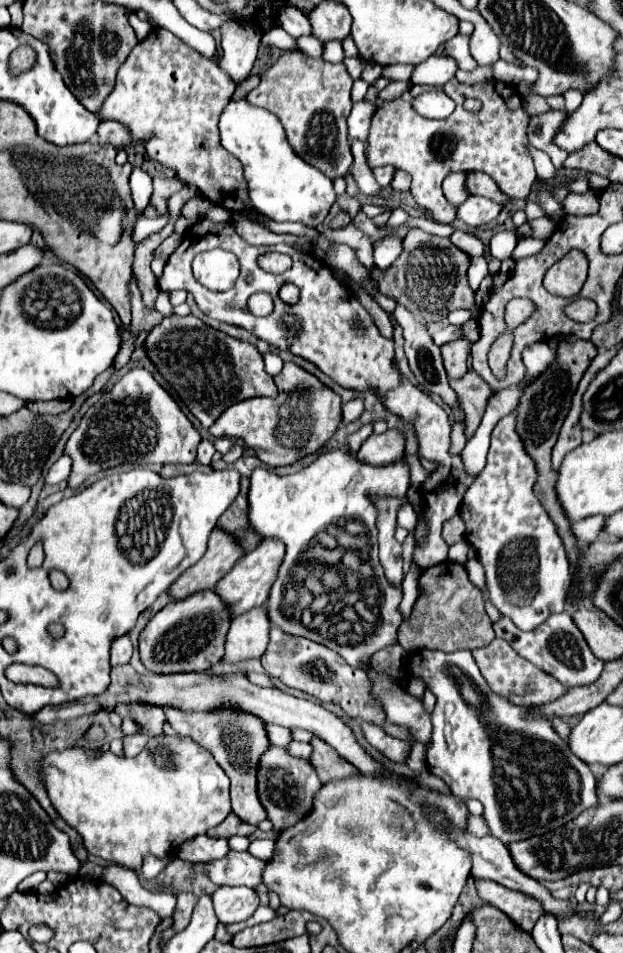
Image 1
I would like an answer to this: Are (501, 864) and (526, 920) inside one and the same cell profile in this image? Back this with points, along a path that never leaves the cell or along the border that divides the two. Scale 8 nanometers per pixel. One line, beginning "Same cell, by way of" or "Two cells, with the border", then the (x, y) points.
Two cells, with the border (487, 880), (503, 885), (506, 889), (513, 889), (514, 891), (524, 893), (524, 895), (529, 895), (540, 903)

